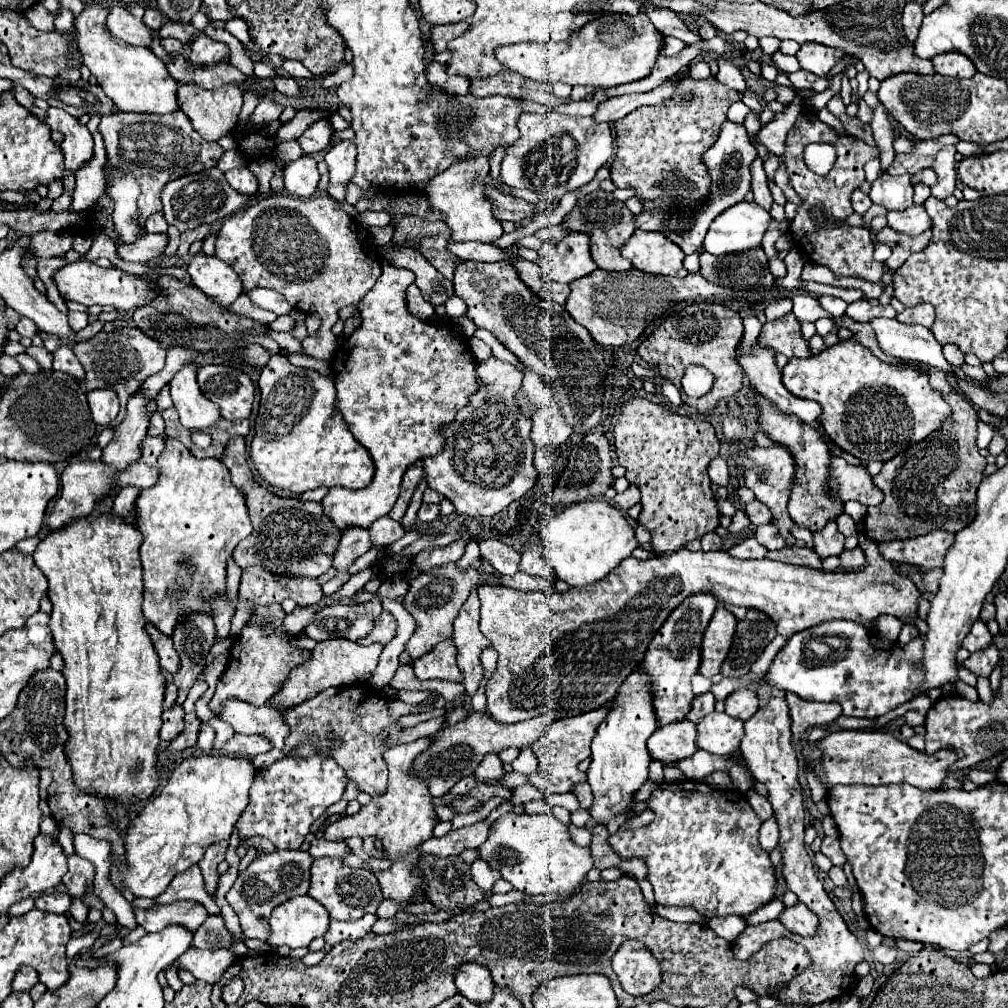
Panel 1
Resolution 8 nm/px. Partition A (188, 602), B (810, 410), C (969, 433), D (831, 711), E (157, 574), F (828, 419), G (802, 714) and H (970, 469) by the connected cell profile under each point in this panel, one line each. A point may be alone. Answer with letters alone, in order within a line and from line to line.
A E
B
C H
D G
F

